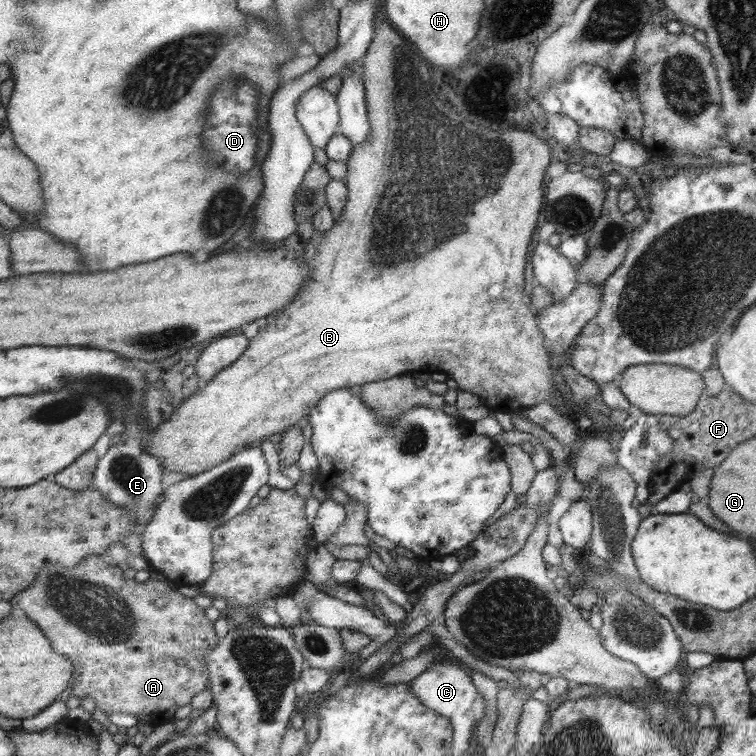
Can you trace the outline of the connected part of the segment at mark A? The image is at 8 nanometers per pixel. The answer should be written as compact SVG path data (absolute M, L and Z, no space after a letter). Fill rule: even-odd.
M91 555L71 568L65 568L57 564L47 565L46 568L43 568L41 574L37 574L35 586L29 586L27 590L23 590L23 594L15 594L9 601L9 604L17 613L24 615L27 619L31 619L33 623L37 624L41 628L43 635L51 638L50 646L55 652L59 650L57 652L59 655L72 659L70 662L74 664L76 673L70 683L70 696L75 696L80 700L83 700L86 696L93 699L95 706L107 716L110 714L130 714L136 717L136 720L149 722L149 718L151 718L151 724L161 725L165 724L165 722L171 722L174 719L173 712L177 708L189 705L193 696L207 689L210 671L207 670L205 664L206 652L213 650L214 646L218 645L217 636L213 631L213 624L205 618L204 610L193 603L193 598L185 597L178 591L172 590L167 583L168 580L147 579L146 581L138 582L135 579L125 579L123 571L114 563L105 563L100 555Z

